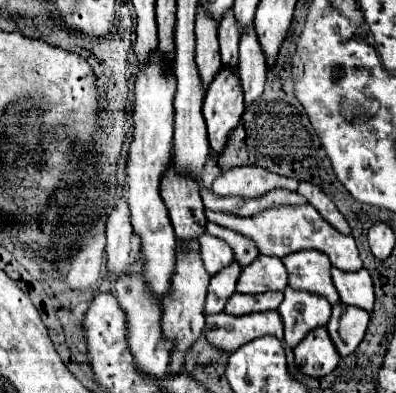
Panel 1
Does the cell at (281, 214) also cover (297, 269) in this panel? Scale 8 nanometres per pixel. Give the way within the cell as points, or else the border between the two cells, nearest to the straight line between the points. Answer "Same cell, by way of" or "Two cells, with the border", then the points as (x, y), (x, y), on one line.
Two cells, with the border (281, 258), (296, 251), (315, 249), (325, 253), (333, 266)

